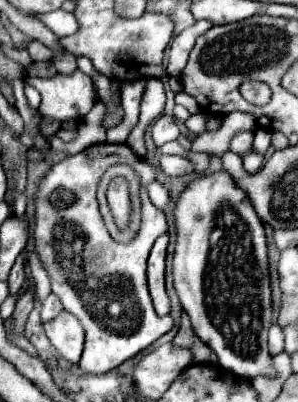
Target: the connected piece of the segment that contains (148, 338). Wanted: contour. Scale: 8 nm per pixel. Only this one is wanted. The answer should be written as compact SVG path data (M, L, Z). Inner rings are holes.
M92 145L78 155L68 155L64 161L58 161L52 165L46 177L42 177L38 193L36 193L36 229L34 229L34 241L36 241L36 253L42 261L42 267L46 269L50 277L50 287L52 293L60 297L62 305L66 311L76 315L80 323L84 325L86 331L86 343L84 343L84 353L80 359L80 369L88 375L104 375L124 361L132 359L146 347L150 347L156 339L160 339L164 333L172 329L172 319L170 317L158 317L152 299L148 293L148 283L146 283L146 261L148 253L154 245L154 241L168 231L166 225L166 215L152 205L148 199L146 185L156 179L156 169L148 159L140 159L128 145ZM116 163L126 163L130 165L138 177L140 177L140 201L142 201L142 223L136 233L136 237L130 243L118 243L110 237L104 219L98 211L98 199L96 199L96 189L98 181L106 173L110 165Z

